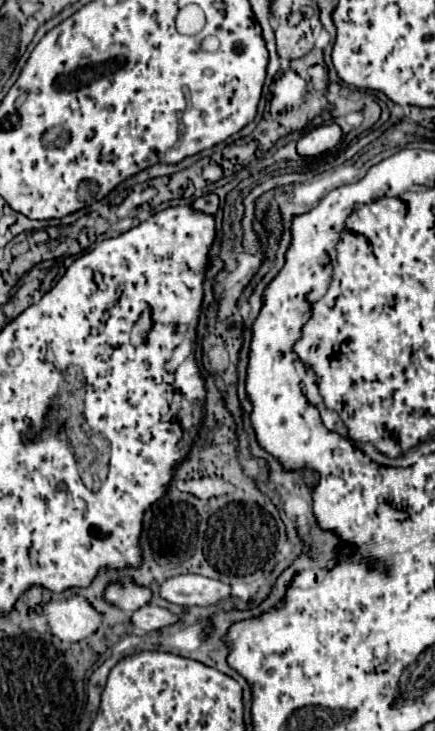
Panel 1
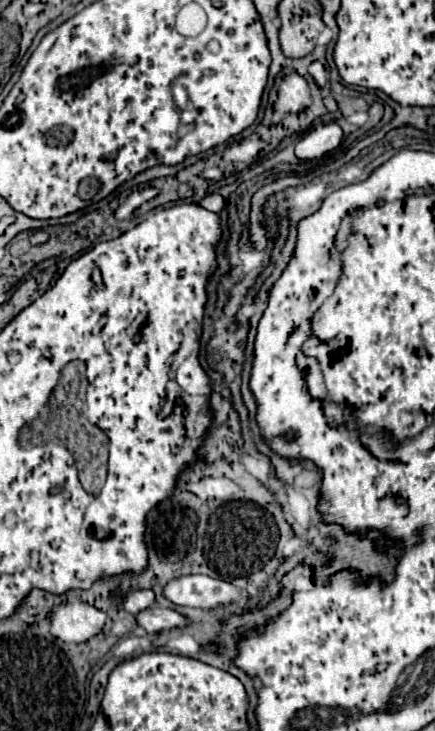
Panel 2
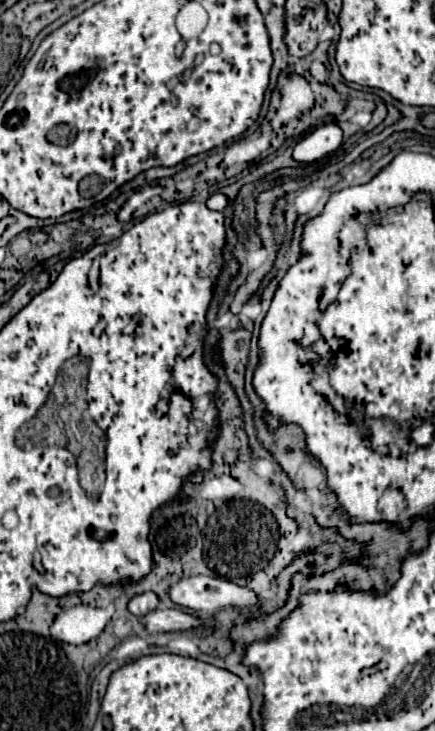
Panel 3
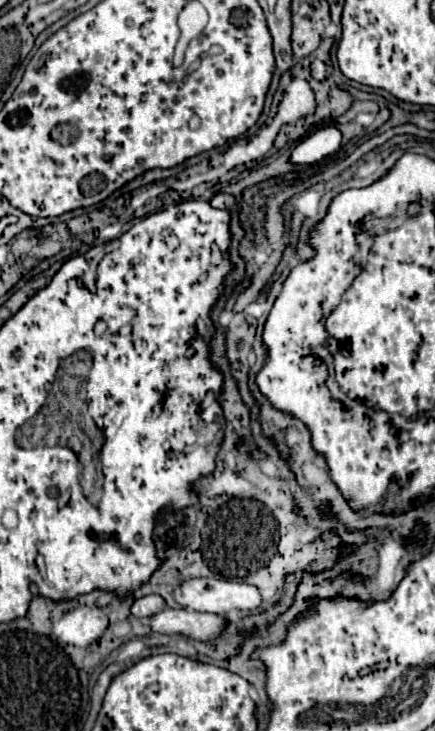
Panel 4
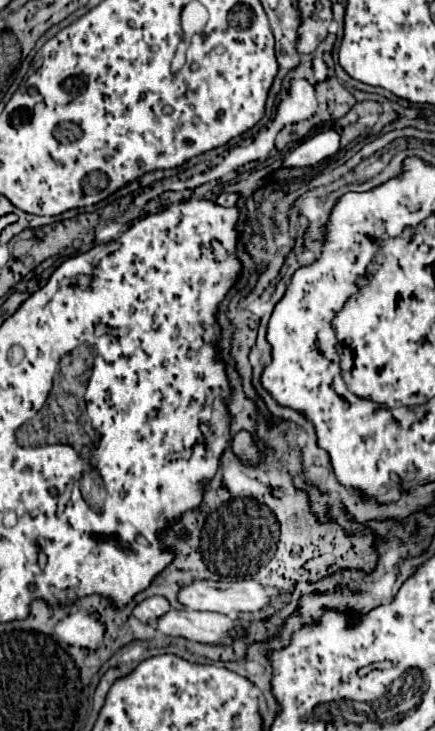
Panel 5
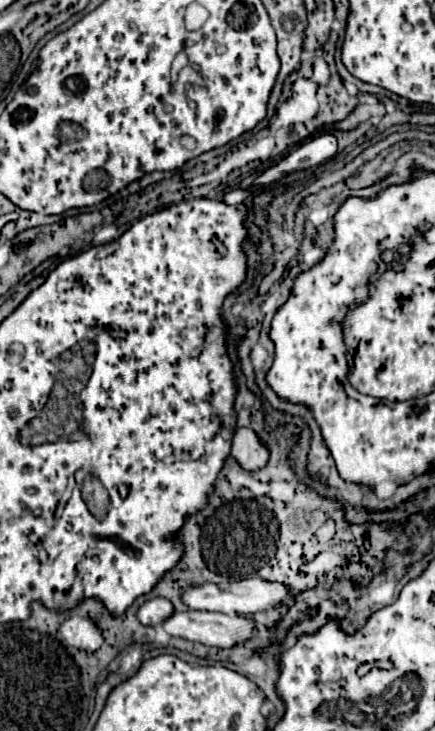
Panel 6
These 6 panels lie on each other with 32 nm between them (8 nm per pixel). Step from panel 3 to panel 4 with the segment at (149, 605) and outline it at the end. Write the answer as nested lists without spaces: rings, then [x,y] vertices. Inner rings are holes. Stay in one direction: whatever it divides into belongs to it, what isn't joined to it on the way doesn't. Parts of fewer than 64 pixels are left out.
[[[150,594],[150,596],[144,596],[140,600],[134,600],[134,606],[132,606],[132,614],[136,618],[140,618],[140,620],[142,618],[148,620],[148,618],[152,618],[154,614],[158,614],[162,610],[166,610],[166,602],[164,602],[162,596],[156,596],[156,594]]]

